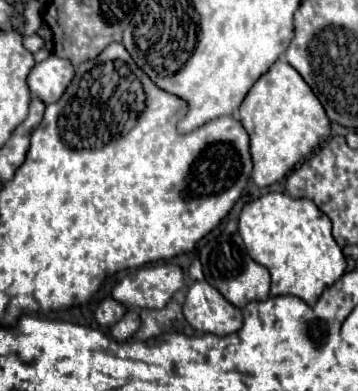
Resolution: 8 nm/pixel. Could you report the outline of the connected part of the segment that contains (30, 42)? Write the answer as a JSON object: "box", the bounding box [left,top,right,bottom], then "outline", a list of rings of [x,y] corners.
{"box":[24,32,44,54],"outline":[[[34,32],[34,34],[30,34],[30,36],[24,38],[24,46],[34,54],[34,52],[38,52],[40,48],[44,48],[44,38],[42,38],[38,32]]]}

